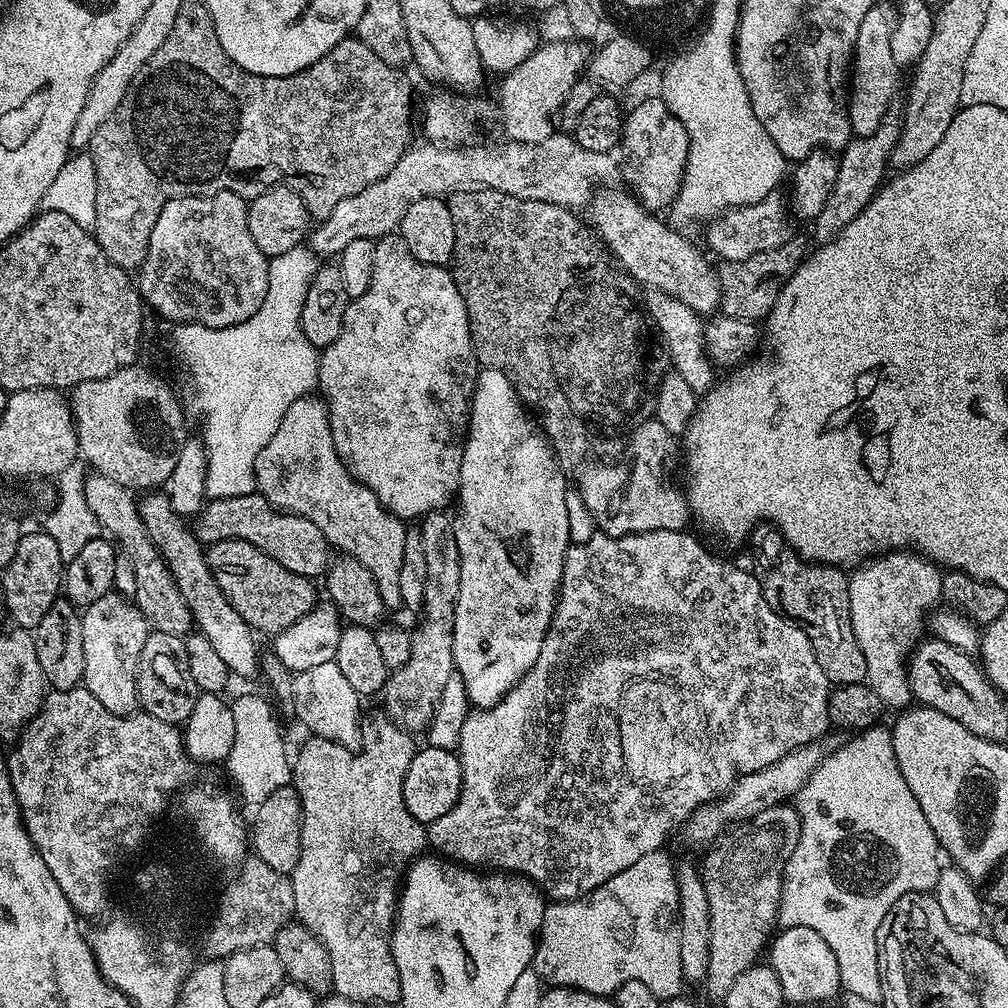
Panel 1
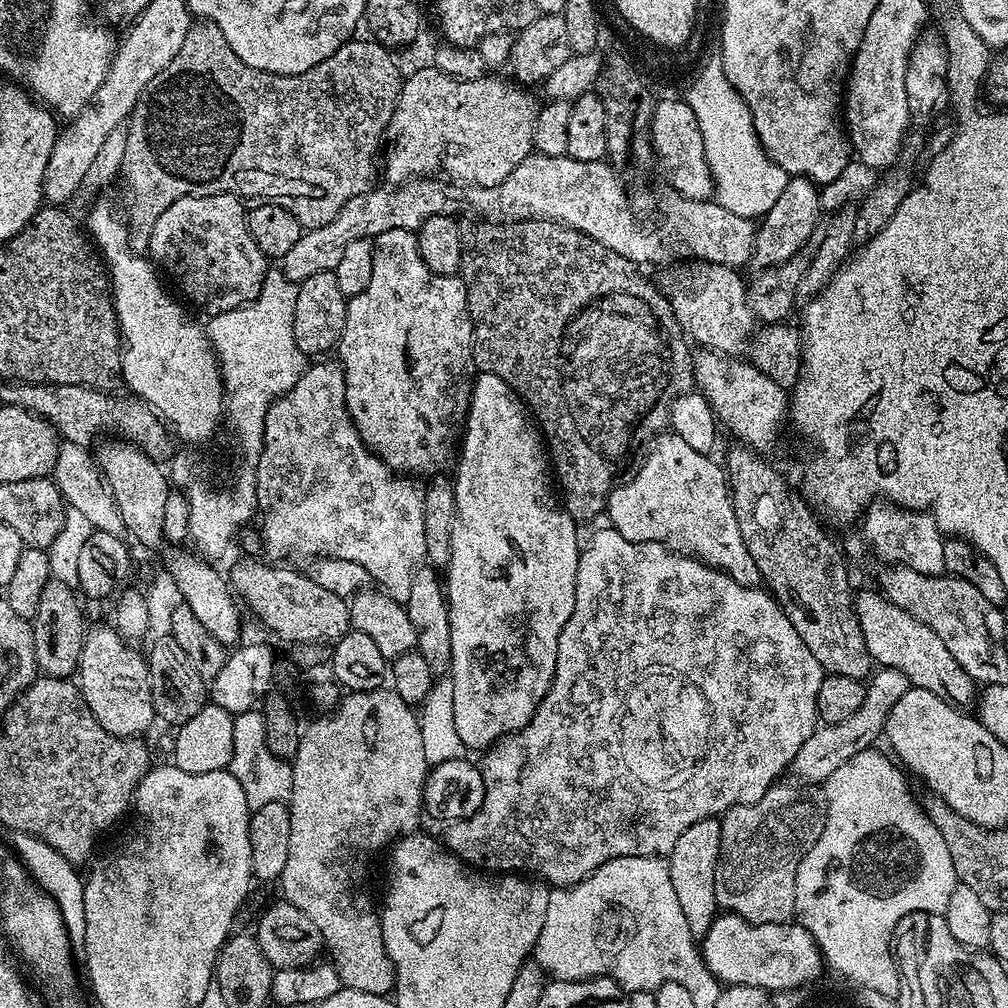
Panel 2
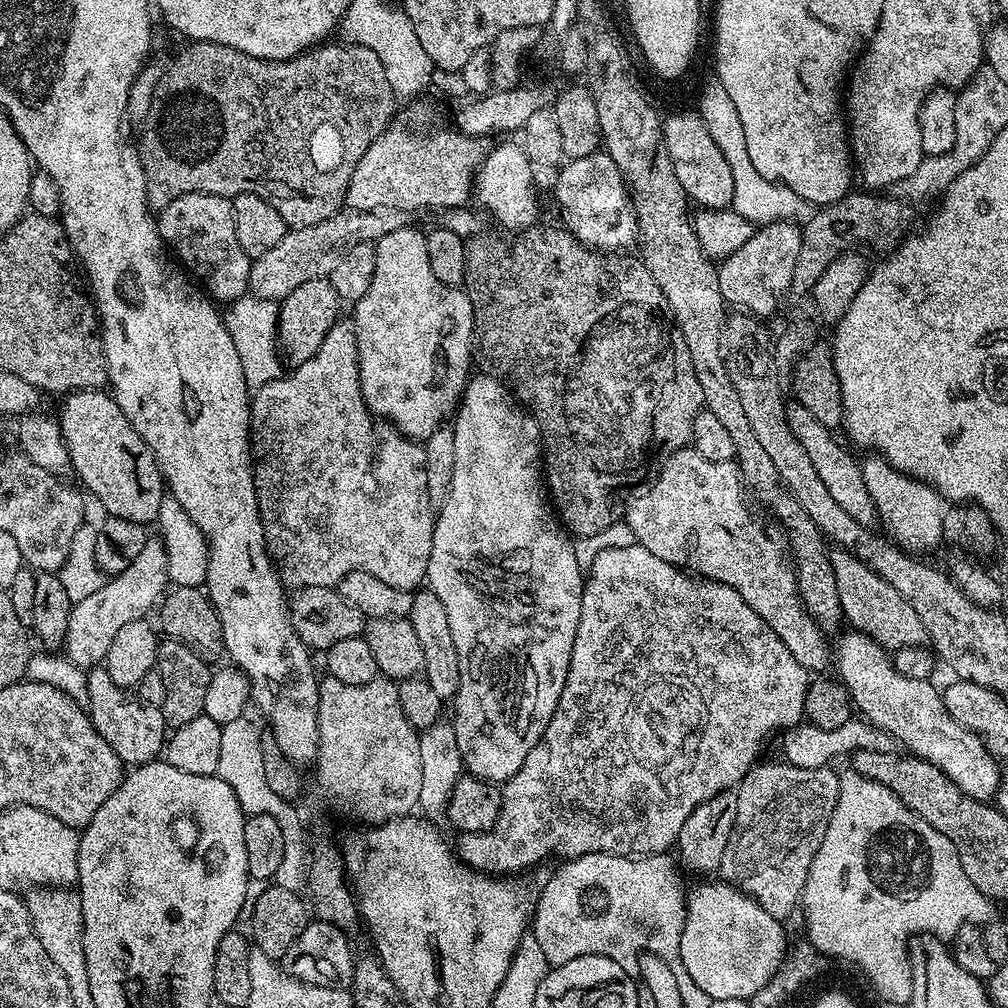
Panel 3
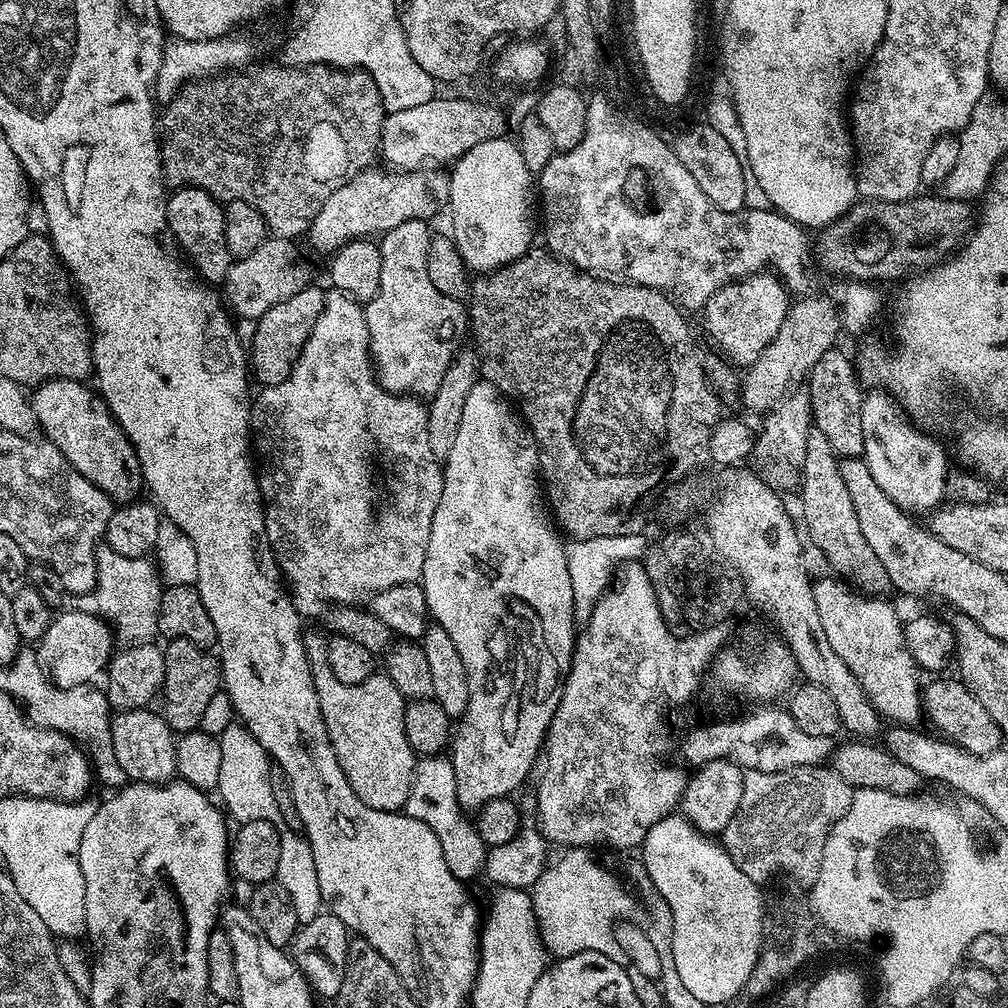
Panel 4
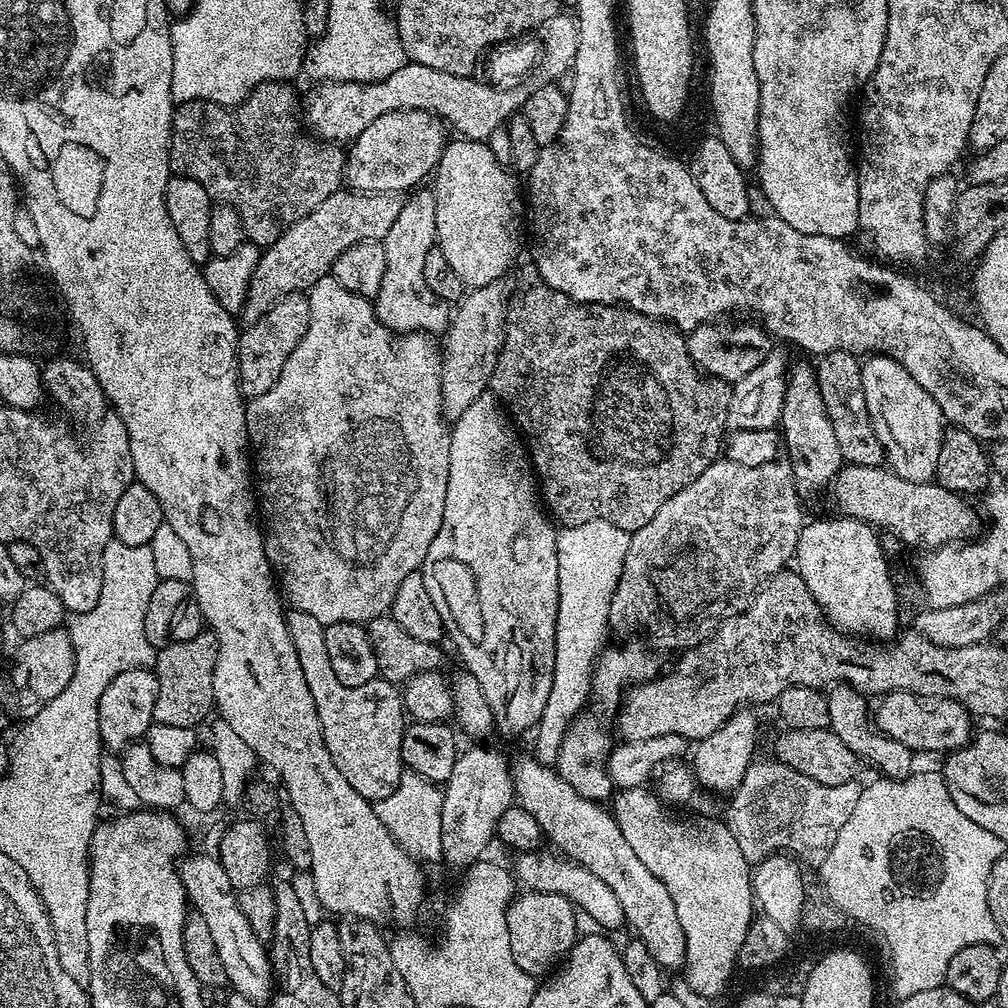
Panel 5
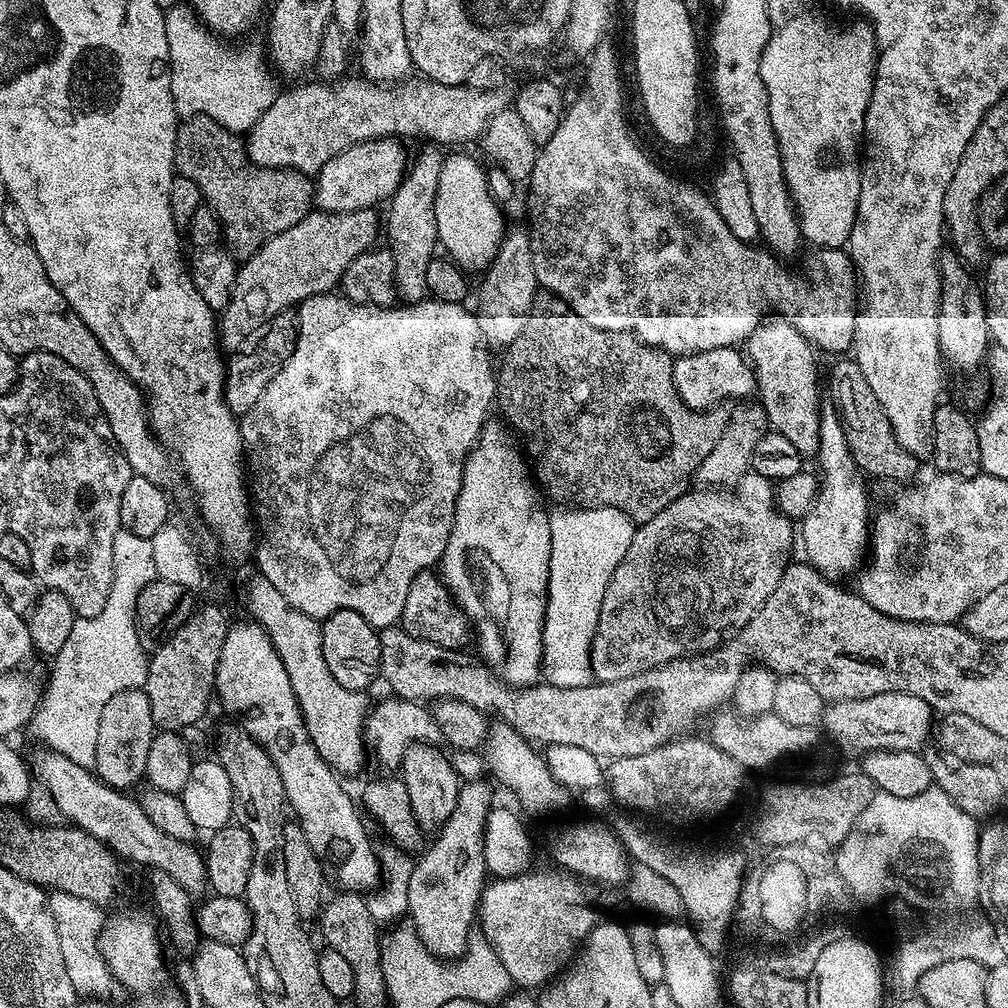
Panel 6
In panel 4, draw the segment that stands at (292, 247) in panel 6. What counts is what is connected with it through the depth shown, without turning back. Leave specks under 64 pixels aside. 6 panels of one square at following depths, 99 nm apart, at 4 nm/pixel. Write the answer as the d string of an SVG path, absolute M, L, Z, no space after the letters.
M365 168L326 198L306 233L306 240L318 251L331 254L348 240L376 238L394 230L394 226L402 226L402 222L428 220L439 210L440 204L447 205L449 177L443 171L397 172L380 168Z

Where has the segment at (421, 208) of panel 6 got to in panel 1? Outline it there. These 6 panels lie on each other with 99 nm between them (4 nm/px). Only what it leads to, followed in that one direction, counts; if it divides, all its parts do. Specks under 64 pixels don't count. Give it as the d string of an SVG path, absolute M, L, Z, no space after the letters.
M389 234L376 241L374 250L374 278L370 278L370 290L357 300L349 300L348 309L342 318L342 330L330 346L326 346L318 356L320 361L319 395L328 406L330 418L330 434L334 438L334 446L344 459L344 465L352 475L374 490L378 502L399 516L405 522L423 518L429 512L447 509L448 503L457 499L460 491L460 475L462 474L462 454L464 442L468 438L468 418L472 414L472 391L476 389L478 365L472 349L472 335L466 302L462 302L462 294L454 282L451 271L438 264L418 262L410 250L406 250L406 242L399 234Z

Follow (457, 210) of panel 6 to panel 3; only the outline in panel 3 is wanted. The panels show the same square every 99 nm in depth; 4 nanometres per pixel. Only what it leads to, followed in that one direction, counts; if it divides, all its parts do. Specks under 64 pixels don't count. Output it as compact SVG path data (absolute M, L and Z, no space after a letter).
M516 141L495 146L480 164L474 181L474 196L508 230L522 232L537 223L538 198L534 188L534 166Z

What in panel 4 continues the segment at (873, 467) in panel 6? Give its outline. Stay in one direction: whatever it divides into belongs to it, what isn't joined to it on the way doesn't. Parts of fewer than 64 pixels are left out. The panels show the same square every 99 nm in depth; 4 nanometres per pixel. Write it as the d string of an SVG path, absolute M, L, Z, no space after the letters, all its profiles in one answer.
M839 347L829 349L812 368L806 380L806 387L812 403L812 421L815 431L826 434L826 442L830 442L832 451L837 457L863 457L864 435L862 434L862 402L865 393L860 392L861 377L858 368Z

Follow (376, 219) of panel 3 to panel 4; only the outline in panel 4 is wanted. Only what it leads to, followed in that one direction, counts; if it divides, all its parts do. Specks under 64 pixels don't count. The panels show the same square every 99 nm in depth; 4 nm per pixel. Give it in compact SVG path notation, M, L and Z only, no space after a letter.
M269 238L262 246L258 246L258 250L233 259L222 281L222 296L227 307L240 320L259 320L266 310L270 310L270 306L284 302L290 298L290 294L298 294L298 290L313 283L311 270L304 264L296 264L296 252L292 246L292 240Z

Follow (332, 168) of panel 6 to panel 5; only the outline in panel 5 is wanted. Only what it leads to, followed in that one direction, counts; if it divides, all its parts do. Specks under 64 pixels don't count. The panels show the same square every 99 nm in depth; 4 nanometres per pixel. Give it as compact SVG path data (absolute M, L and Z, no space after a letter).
M422 109L382 114L351 141L352 149L347 149L343 174L347 187L360 194L404 194L423 185L439 166L443 150L449 144L450 136L444 130L443 120Z

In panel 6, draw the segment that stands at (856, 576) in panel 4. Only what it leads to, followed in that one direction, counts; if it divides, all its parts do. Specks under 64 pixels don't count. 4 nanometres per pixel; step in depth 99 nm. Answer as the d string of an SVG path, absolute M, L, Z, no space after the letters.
M772 314L767 317L760 325L754 330L754 334L748 337L746 341L746 359L749 364L752 365L752 371L756 374L756 392L760 400L758 400L759 407L763 408L764 413L768 415L768 422L771 431L782 434L782 438L788 439L794 448L800 452L801 457L808 458L808 456L815 457L820 451L820 410L822 407L822 401L820 401L820 388L822 392L822 384L816 381L816 356L813 345L809 344L808 340L801 334L795 326L792 325L792 321L781 316L779 314Z

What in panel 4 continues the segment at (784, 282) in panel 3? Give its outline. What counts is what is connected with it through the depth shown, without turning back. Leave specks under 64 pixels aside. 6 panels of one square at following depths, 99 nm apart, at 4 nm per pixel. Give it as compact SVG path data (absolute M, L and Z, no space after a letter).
M765 270L755 272L753 276L742 276L739 280L722 286L710 294L710 298L703 306L704 328L708 331L708 336L712 339L712 344L717 353L723 356L729 364L733 366L749 366L762 354L762 350L773 341L774 336L781 329L782 320L787 314L790 305L790 293L784 287L784 281L771 271Z

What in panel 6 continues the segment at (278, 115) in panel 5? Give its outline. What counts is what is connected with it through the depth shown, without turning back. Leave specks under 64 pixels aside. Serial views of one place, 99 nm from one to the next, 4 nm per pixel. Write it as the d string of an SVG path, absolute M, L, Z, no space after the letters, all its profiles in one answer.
M190 116L179 121L176 130L176 168L179 175L190 178L198 186L203 203L216 212L222 229L222 240L227 251L237 261L251 258L270 238L290 230L314 204L314 184L307 175L290 168L264 168L249 161L246 144L235 132L228 132L214 118Z

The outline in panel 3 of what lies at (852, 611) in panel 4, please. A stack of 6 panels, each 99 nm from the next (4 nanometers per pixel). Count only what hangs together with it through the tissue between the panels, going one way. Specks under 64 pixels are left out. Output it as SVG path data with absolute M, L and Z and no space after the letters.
M848 630L848 633L837 644L835 642L834 668L835 664L837 670L840 671L839 679L852 695L852 702L857 713L865 712L865 714L860 714L892 735L897 745L904 747L905 744L908 747L905 749L911 755L919 756L922 760L929 760L931 764L938 766L938 770L942 770L942 774L946 774L946 778L950 778L950 782L954 782L958 790L965 792L972 800L988 802L997 795L1002 769L997 757L988 753L986 746L974 733L966 730L958 722L954 722L954 718L950 718L939 687L936 689L928 680L910 678L897 672L886 649L880 644L875 644L864 632L855 630Z

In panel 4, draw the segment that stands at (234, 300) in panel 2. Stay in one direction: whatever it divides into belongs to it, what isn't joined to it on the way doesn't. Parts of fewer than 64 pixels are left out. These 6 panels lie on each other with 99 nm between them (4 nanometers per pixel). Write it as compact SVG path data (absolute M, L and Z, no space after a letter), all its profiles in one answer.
M178 188L167 197L166 218L172 239L190 261L191 267L205 281L223 281L234 257L232 251L226 246L226 228L221 201L215 200L209 192L201 188Z

